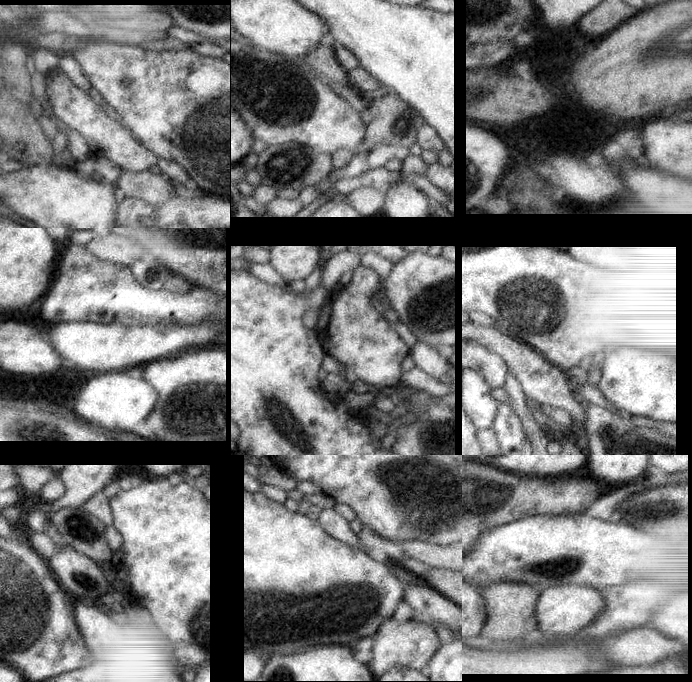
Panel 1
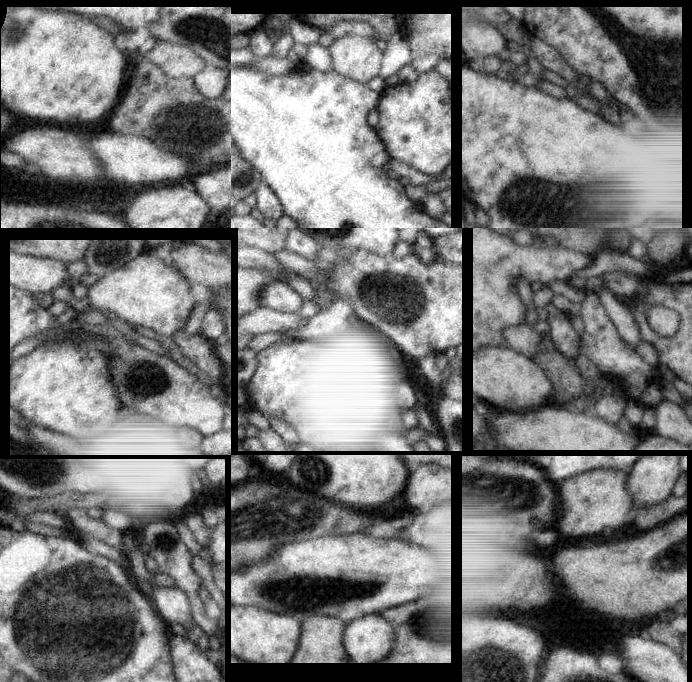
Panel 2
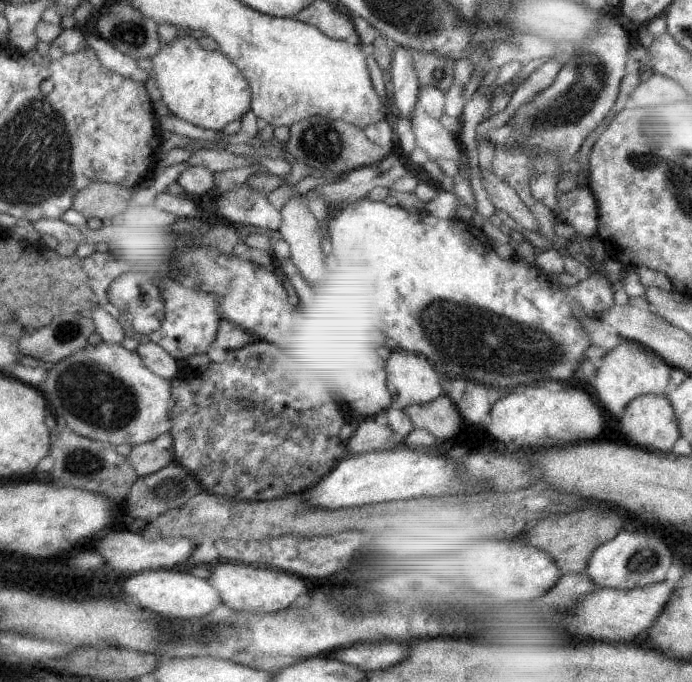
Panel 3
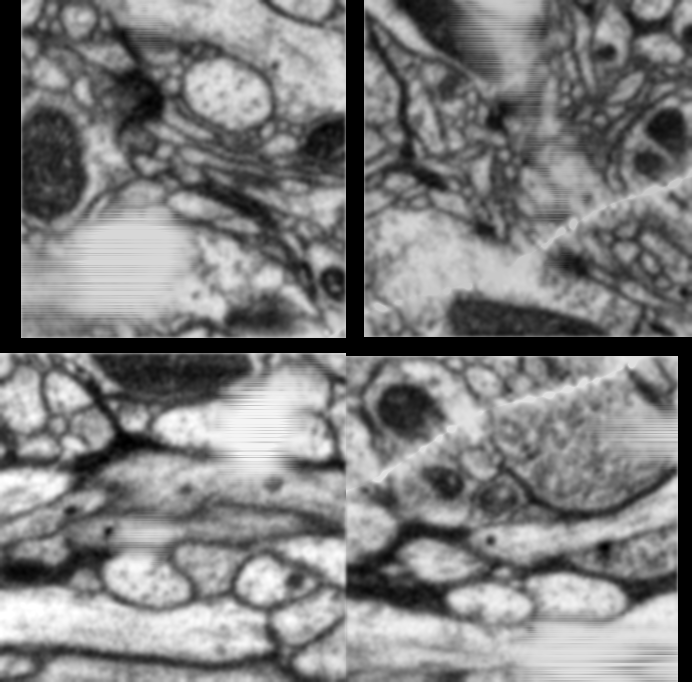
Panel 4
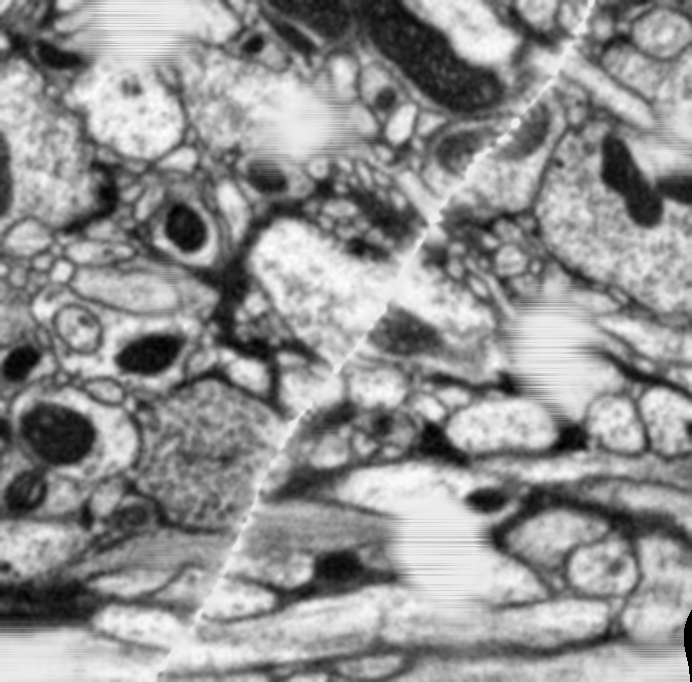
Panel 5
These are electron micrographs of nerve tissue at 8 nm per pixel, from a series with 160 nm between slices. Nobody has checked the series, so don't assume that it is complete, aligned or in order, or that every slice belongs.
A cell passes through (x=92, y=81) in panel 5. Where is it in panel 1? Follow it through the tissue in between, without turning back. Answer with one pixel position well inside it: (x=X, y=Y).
(x=647, y=384)

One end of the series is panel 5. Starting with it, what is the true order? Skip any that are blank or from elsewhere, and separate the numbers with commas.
5, 3, 4, 1, 2

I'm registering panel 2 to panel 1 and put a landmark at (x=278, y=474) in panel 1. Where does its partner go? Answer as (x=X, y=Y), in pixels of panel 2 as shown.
(x=546, y=58)

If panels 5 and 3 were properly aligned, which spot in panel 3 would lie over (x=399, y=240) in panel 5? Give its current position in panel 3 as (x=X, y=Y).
(x=448, y=206)

